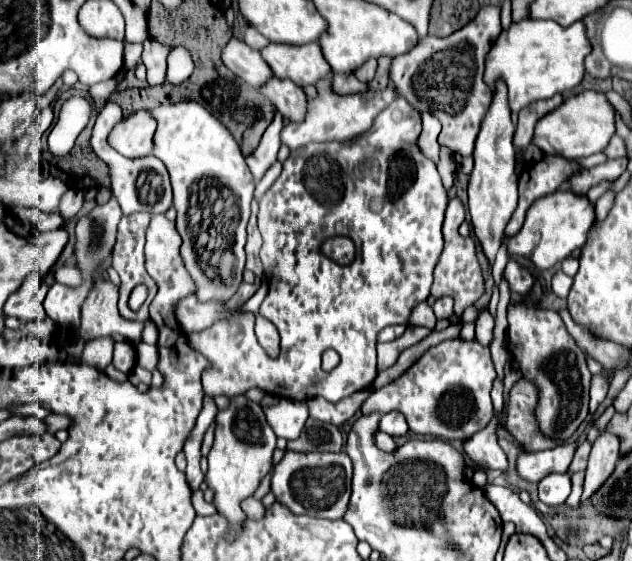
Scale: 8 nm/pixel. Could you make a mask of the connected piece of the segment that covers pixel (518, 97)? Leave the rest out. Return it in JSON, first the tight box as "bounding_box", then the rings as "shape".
{"bounding_box":[484,20,592,112],"shape":[[[520,20],[512,22],[508,30],[500,32],[486,56],[484,80],[494,92],[494,84],[504,80],[508,86],[508,104],[512,112],[520,112],[530,102],[564,94],[578,86],[584,76],[584,58],[592,46],[586,38],[582,22],[574,22],[568,28],[552,20]]]}

